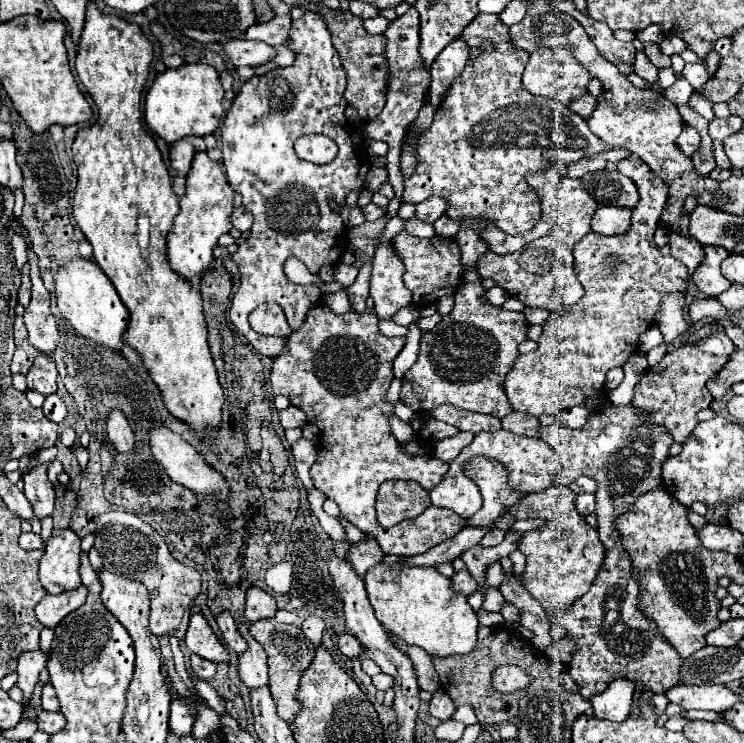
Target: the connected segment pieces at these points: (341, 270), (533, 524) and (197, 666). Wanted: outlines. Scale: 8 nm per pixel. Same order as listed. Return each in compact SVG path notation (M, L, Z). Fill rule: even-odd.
M341 263L341 265L337 265L337 269L335 269L335 281L339 281L339 283L345 285L345 287L349 287L349 285L355 281L357 273L359 273L357 267L343 265L343 263Z
M521 519L521 521L515 521L513 523L513 531L531 531L531 529L539 529L543 527L543 519Z
M191 655L191 667L193 667L193 673L199 677L199 679L211 679L215 675L215 663L213 661L207 661L199 655Z

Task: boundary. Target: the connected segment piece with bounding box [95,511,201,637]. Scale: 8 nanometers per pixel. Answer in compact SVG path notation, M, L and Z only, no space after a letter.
M107 511L97 517L95 525L95 549L103 559L107 571L115 571L127 575L139 583L143 583L151 597L151 617L149 631L157 637L169 635L181 623L185 609L201 591L201 573L193 567L179 563L159 533L139 519L133 513L125 511Z

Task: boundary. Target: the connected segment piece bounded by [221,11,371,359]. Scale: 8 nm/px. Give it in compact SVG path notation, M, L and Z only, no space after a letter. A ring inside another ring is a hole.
M307 11L301 19L293 21L287 47L297 53L295 63L291 67L275 69L265 75L255 75L253 79L249 79L239 89L221 127L223 167L227 173L227 181L233 187L233 191L239 191L243 195L243 205L253 213L253 221L255 221L251 227L251 235L243 245L239 245L239 251L233 255L233 261L239 265L239 289L231 301L231 321L249 339L249 343L255 347L257 353L273 359L281 355L283 347L287 345L287 337L259 335L249 327L249 313L265 301L275 301L283 309L287 309L287 319L291 329L293 331L301 329L309 311L321 305L321 293L315 283L295 285L287 281L283 273L283 263L287 257L297 257L307 265L307 269L313 275L317 275L323 265L335 265L339 261L347 245L347 227L339 211L333 211L327 205L327 199L333 197L335 201L339 201L339 207L345 207L345 199L349 193L359 193L361 189L365 189L367 171L371 167L361 133L355 127L351 127L349 121L345 119L347 101L343 97L343 91L345 91L347 75L341 57L331 43L331 33L321 13ZM305 133L323 133L331 137L339 147L339 155L327 165L311 165L307 161L301 161L293 149L293 143L297 137Z

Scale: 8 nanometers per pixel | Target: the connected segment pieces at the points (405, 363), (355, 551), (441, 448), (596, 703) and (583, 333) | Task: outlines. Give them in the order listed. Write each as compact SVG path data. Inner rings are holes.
M413 323L409 325L409 333L405 337L405 345L401 349L401 353L397 355L397 359L393 361L393 375L397 379L401 379L417 361L417 351L419 351L419 337L421 337L421 329Z
M365 537L361 545L351 545L351 549L349 549L347 555L349 555L349 561L351 561L353 569L359 573L359 577L363 577L365 571L371 565L377 565L385 553L381 551L381 547L375 541L369 541Z
M457 433L455 437L449 437L449 439L443 439L435 445L435 457L439 457L441 461L447 461L451 463L463 447L467 447L471 441L473 441L473 433Z
M615 679L607 685L603 693L591 699L593 715L609 721L623 721L631 709L631 697L635 693L635 683L627 679Z
M629 155L617 163L617 169L635 181L639 189L639 203L633 209L631 229L623 235L597 235L589 233L575 245L575 271L577 279L585 289L581 301L569 309L555 311L543 323L543 335L539 337L539 349L527 355L519 355L509 377L505 379L505 393L515 411L523 411L529 415L553 415L557 417L567 407L585 405L589 399L597 397L605 389L605 373L611 367L621 367L625 361L637 351L639 335L645 333L651 325L655 325L655 315L661 309L663 297L669 293L687 291L689 271L671 255L661 255L661 249L655 245L655 229L659 217L663 213L667 201L667 185L663 179L655 177L653 171L635 155Z

